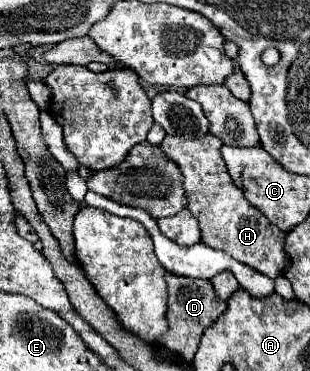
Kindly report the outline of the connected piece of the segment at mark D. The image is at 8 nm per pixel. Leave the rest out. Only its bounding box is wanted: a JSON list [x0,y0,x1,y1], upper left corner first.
[165,274,227,354]

